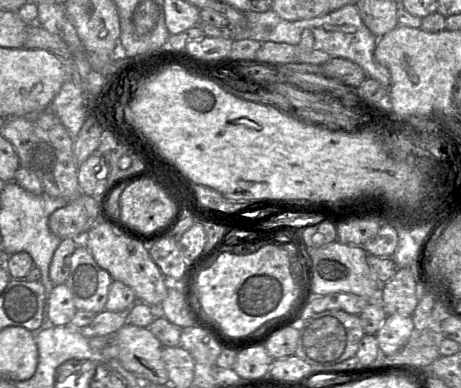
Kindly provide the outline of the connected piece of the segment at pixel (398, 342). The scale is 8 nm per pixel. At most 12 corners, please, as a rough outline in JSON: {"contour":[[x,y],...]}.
{"contour":[[389,314],[376,333],[382,355],[409,339],[411,316]]}

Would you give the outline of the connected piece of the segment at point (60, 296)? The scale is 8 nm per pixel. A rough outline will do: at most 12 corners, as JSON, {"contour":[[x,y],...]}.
{"contour":[[66,284],[46,299],[47,323],[69,326],[76,310]]}

